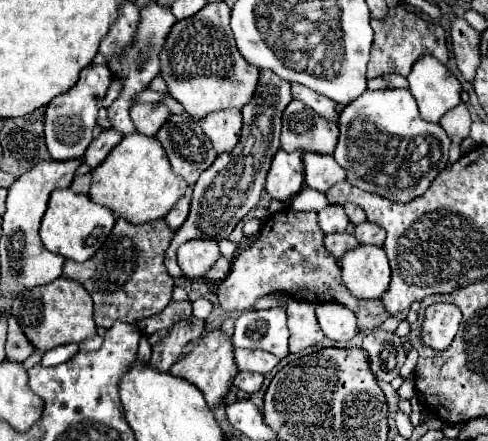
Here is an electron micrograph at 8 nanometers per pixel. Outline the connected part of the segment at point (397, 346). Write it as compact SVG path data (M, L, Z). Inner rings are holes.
M373 330L363 338L361 348L369 354L369 364L375 378L383 382L391 382L407 358L403 340L395 332Z

